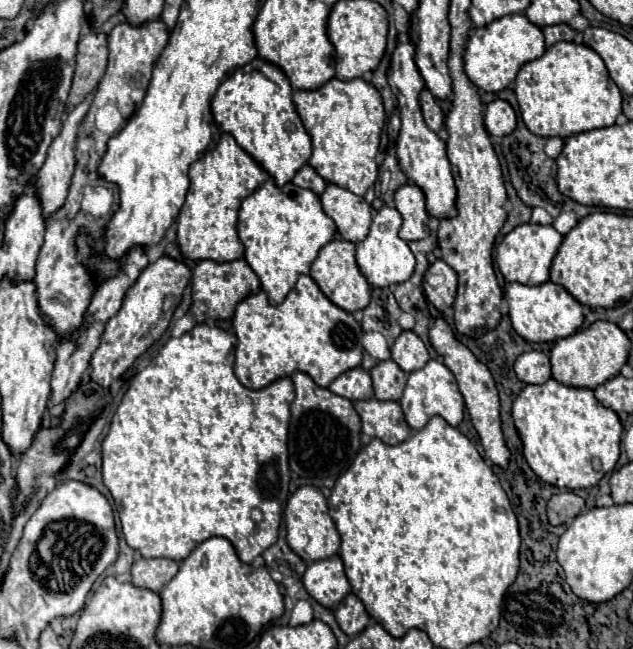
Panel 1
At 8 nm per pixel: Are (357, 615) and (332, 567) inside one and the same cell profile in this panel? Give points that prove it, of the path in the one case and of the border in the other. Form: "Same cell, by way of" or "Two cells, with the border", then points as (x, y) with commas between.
Two cells, with the border (333, 610), (335, 606), (338, 606), (338, 603), (340, 603), (340, 601), (343, 601), (344, 597), (347, 597), (348, 593), (351, 592)

